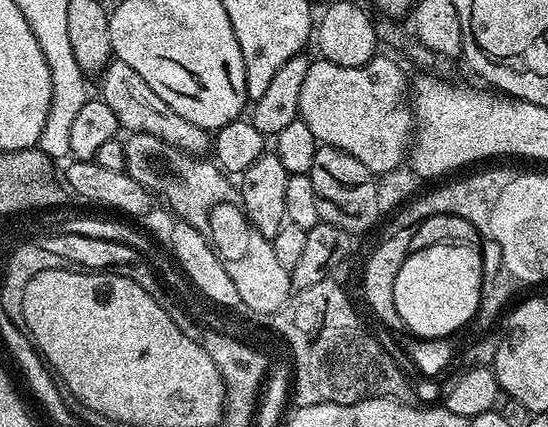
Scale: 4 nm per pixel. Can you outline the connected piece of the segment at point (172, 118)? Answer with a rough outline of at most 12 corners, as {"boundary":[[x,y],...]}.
{"boundary":[[125,61],[98,79],[124,132],[203,157],[212,136],[173,113]]}

